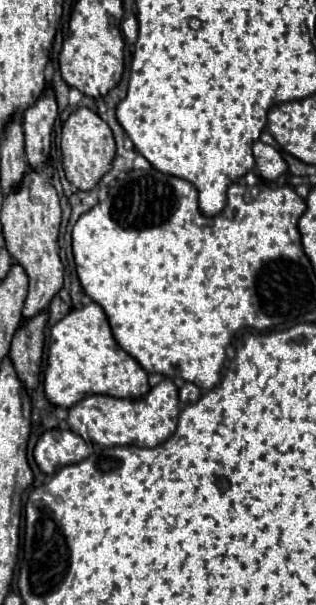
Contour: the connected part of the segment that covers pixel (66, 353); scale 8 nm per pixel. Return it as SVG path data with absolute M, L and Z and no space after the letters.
M97 303L67 313L51 327L49 339L51 343L43 387L49 403L55 407L69 409L87 395L139 399L151 389L145 369L113 339L107 317Z

